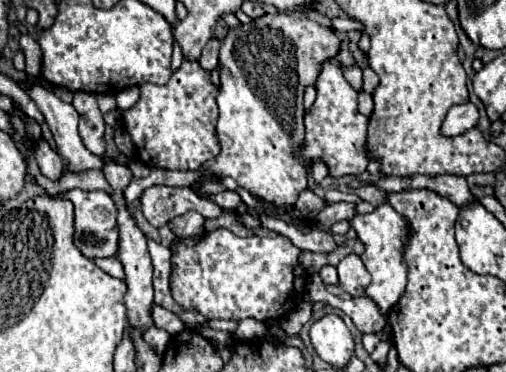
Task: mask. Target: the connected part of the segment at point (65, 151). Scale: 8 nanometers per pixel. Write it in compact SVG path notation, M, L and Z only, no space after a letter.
M36 79L34 83L22 85L22 89L30 95L30 99L32 99L32 101L38 105L38 109L44 113L46 123L48 123L48 127L50 127L54 139L56 139L60 157L62 157L64 163L66 163L66 169L72 171L72 173L84 171L84 169L100 169L100 167L102 167L100 159L96 159L96 155L92 155L92 153L84 147L82 139L80 139L80 135L78 135L78 115L76 115L76 109L74 109L70 103L64 103L62 99L58 99L50 89L44 87L44 83L42 83L40 79Z

